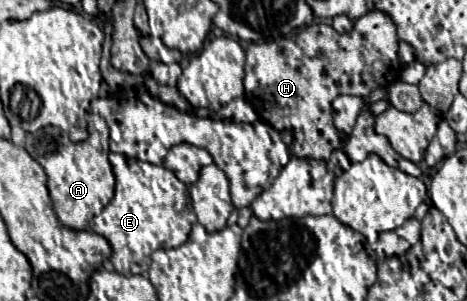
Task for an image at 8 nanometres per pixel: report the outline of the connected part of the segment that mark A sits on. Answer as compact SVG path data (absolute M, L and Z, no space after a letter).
M90 115L89 136L85 141L72 143L68 135L58 127L44 127L26 135L24 149L36 159L48 177L48 191L52 207L62 225L70 229L86 229L104 205L114 197L114 173L110 169L109 128L100 115Z

